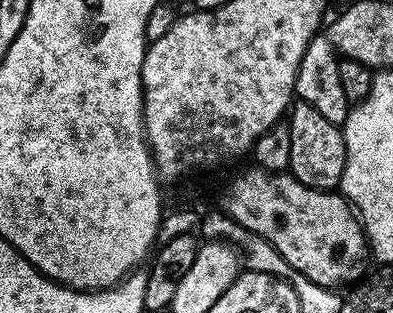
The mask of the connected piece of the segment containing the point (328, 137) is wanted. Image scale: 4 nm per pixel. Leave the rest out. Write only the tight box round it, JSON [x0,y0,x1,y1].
[287,99,345,191]

